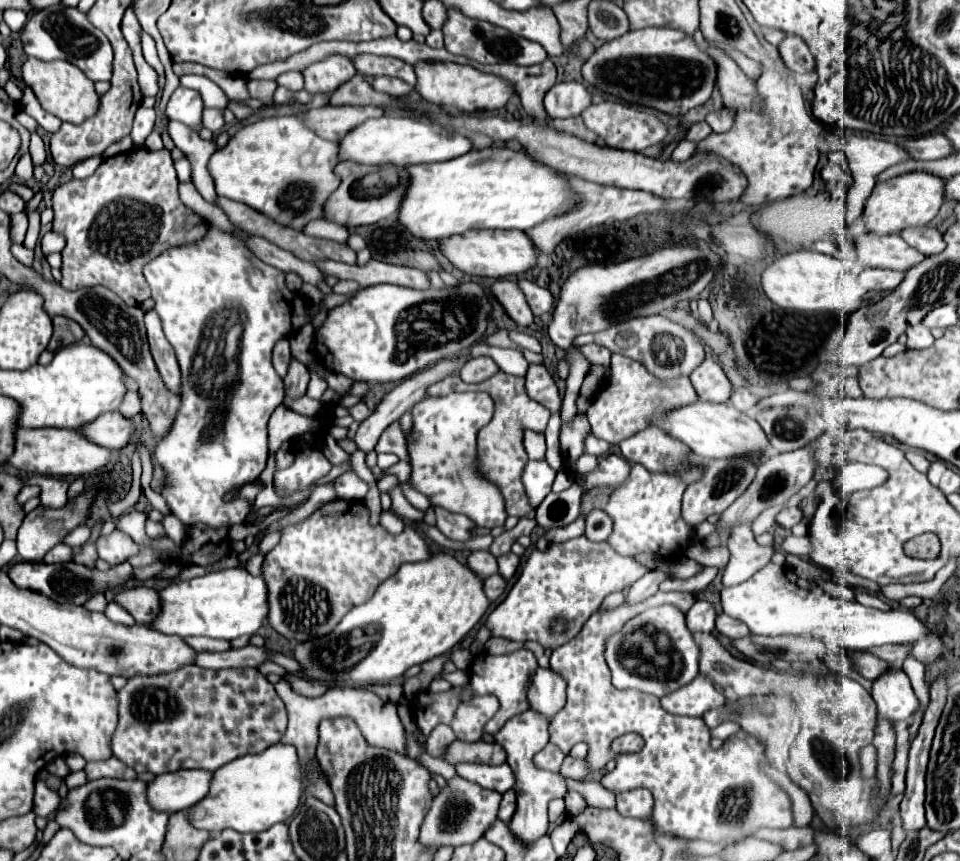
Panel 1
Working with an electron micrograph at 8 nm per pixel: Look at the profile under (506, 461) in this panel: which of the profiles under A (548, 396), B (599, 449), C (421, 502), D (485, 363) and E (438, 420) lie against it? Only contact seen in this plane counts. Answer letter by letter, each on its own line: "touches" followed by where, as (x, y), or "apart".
A: touches (535, 399)
B: apart
C: apart
D: touches (475, 382)
E: touches (476, 438)

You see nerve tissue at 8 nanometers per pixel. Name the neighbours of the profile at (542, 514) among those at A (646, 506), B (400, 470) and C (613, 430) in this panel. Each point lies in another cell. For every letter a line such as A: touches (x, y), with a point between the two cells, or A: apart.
A: touches (580, 503)
B: apart
C: apart

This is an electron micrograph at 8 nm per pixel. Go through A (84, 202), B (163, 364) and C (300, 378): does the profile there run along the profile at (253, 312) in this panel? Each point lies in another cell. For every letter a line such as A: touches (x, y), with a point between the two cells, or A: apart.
A: touches (165, 251)
B: touches (172, 348)
C: touches (284, 387)

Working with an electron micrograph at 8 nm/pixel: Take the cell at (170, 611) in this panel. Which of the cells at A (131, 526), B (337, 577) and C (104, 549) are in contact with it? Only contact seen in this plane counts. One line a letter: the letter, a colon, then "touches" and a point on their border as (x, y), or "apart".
A: apart
B: touches (268, 595)
C: apart

